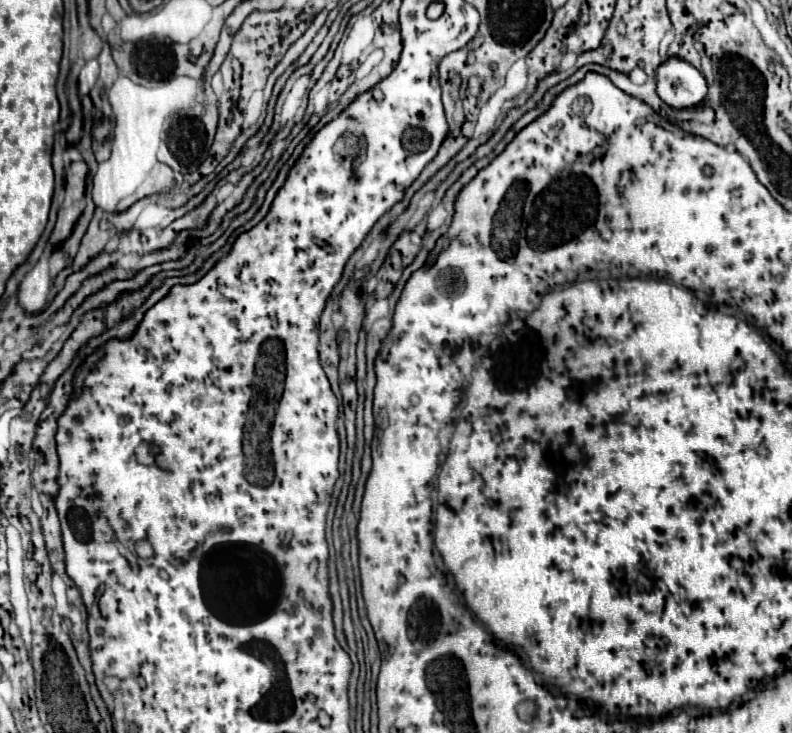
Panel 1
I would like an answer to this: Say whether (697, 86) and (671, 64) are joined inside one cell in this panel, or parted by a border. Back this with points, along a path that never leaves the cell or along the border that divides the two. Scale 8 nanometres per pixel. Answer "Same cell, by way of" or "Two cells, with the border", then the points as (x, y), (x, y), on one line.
Same cell, by way of (684, 73)

